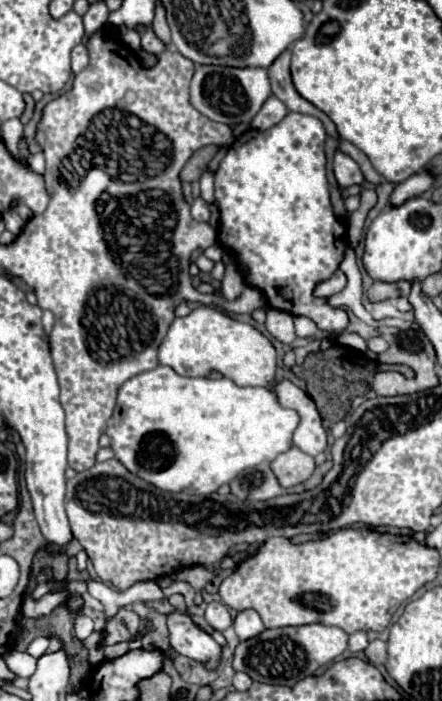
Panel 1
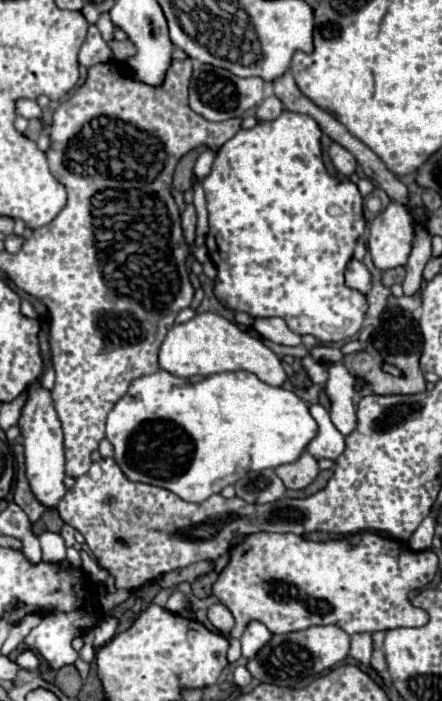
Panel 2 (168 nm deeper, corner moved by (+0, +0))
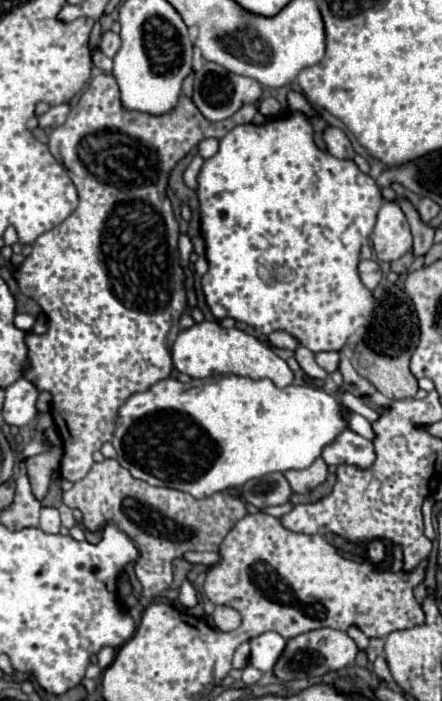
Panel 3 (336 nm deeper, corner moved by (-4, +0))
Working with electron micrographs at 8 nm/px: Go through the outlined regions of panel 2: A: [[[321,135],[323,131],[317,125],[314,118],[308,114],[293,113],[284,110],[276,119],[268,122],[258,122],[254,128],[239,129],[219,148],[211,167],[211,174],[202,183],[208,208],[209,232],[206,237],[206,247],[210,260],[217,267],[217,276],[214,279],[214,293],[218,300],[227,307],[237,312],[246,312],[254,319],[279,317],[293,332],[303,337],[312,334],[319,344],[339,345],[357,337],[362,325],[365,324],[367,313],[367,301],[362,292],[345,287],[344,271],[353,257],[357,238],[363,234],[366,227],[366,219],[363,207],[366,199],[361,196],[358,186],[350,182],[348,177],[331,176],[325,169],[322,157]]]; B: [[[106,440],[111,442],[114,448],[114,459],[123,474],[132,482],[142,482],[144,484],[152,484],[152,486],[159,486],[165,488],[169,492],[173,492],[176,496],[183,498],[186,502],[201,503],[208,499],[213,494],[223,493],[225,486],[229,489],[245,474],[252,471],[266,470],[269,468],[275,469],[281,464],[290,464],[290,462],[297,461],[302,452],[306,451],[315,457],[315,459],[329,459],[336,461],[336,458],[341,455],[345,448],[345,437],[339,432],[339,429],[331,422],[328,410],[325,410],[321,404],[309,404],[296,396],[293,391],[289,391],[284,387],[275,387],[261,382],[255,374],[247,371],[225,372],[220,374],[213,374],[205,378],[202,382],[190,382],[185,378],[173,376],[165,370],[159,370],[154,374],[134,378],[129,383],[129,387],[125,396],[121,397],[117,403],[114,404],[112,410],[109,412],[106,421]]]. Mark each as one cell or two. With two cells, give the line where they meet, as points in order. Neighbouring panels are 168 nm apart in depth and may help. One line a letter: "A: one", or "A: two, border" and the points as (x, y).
A: one
B: two, border (308, 403), (308, 411), (316, 424), (316, 429), (314, 436), (305, 447), (306, 450)

